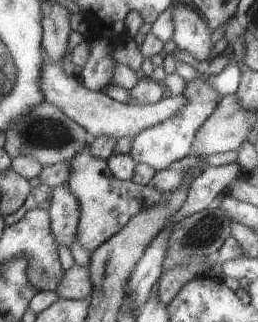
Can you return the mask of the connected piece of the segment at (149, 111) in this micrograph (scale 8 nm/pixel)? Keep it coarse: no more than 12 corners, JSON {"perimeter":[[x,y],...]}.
{"perimeter":[[42,55],[39,89],[94,138],[132,138],[186,105],[122,104],[87,89]]}

